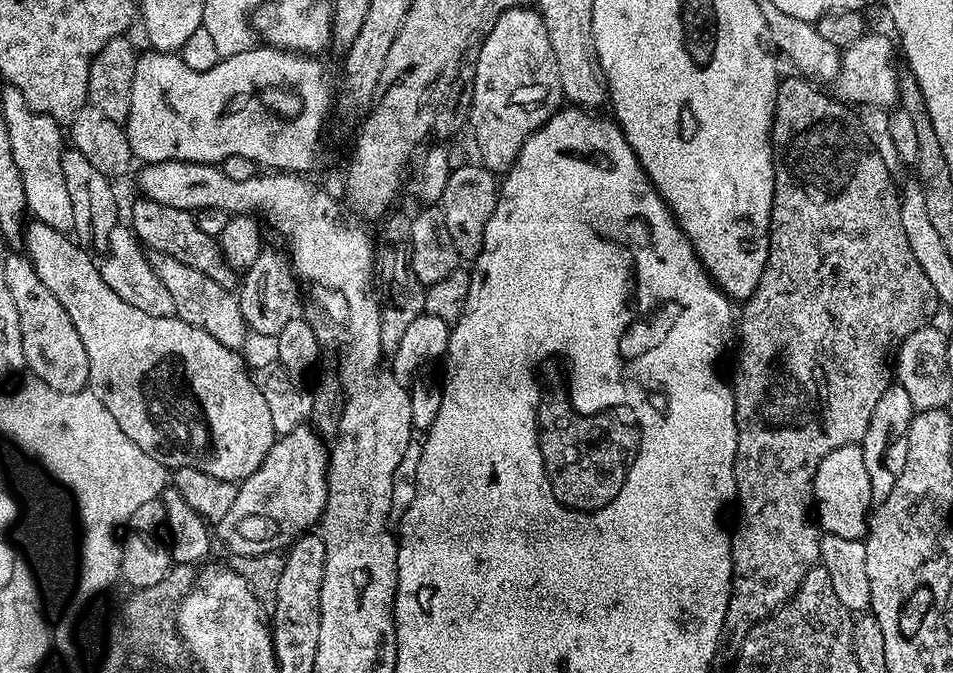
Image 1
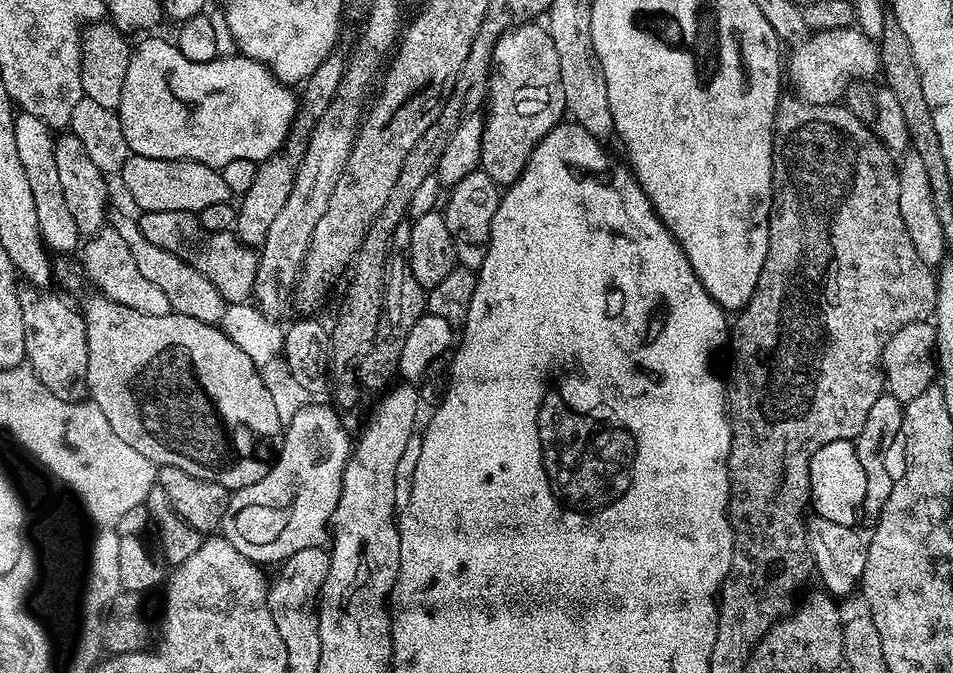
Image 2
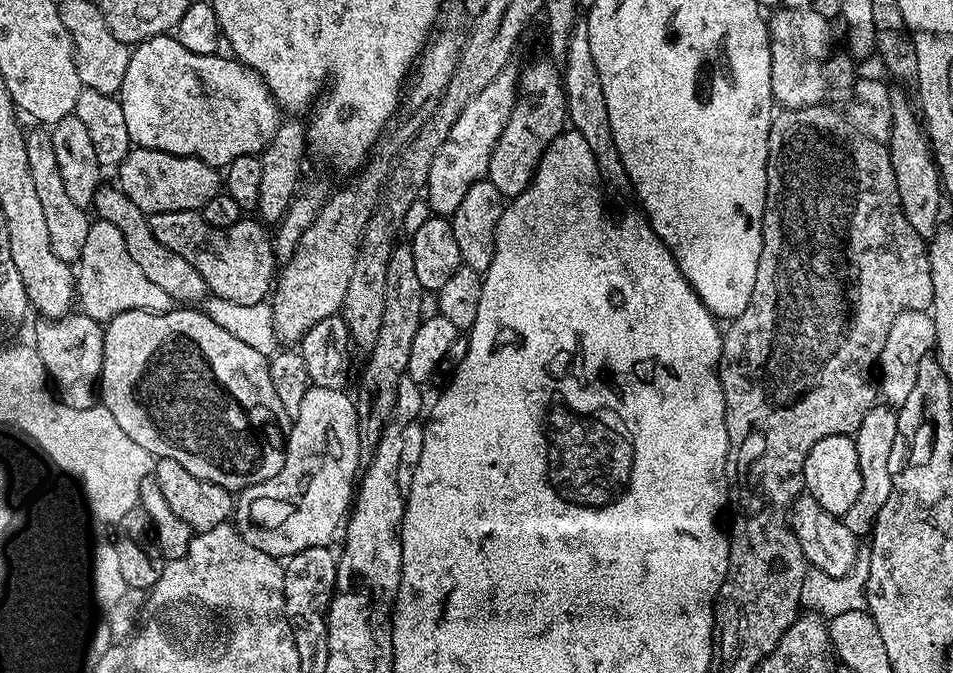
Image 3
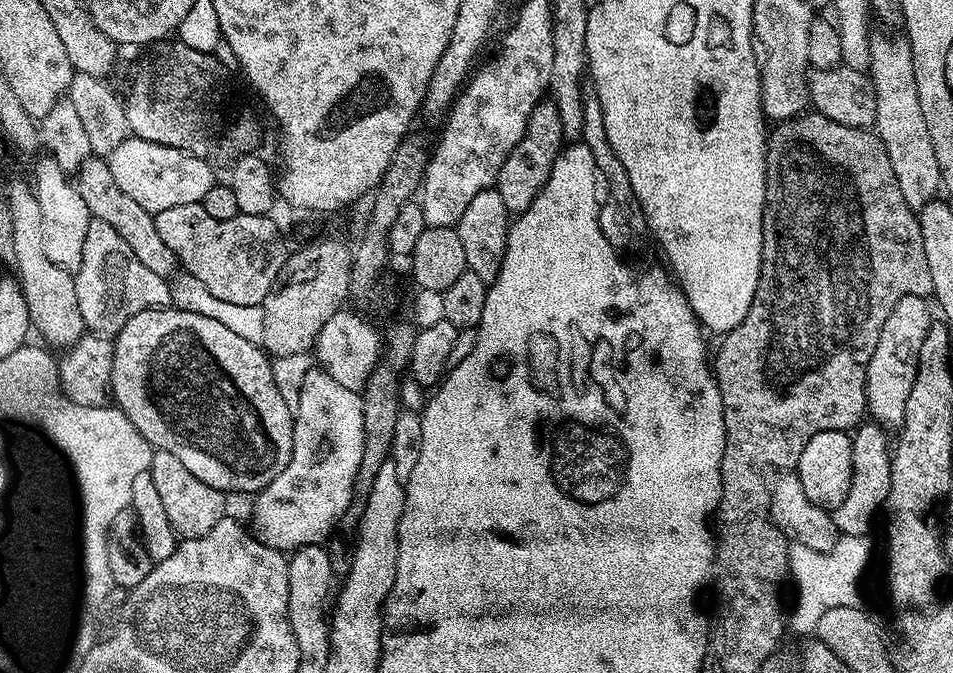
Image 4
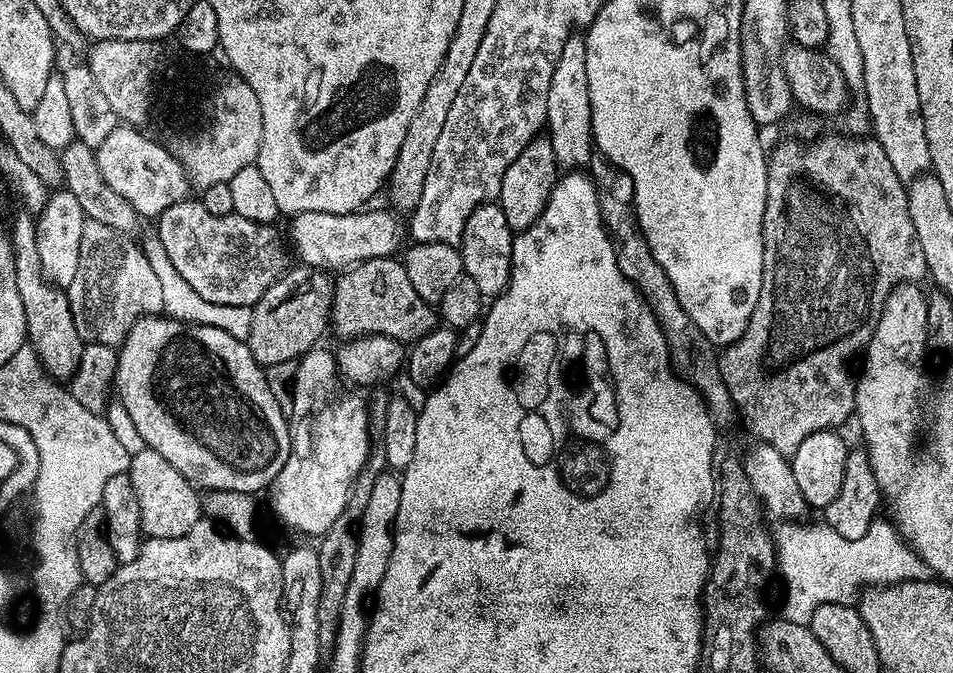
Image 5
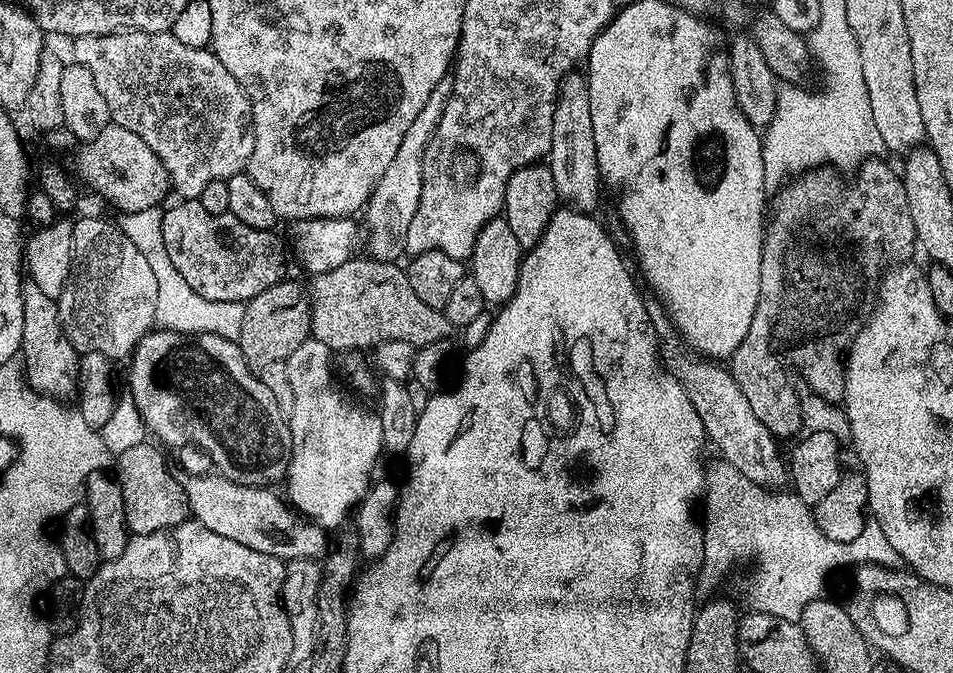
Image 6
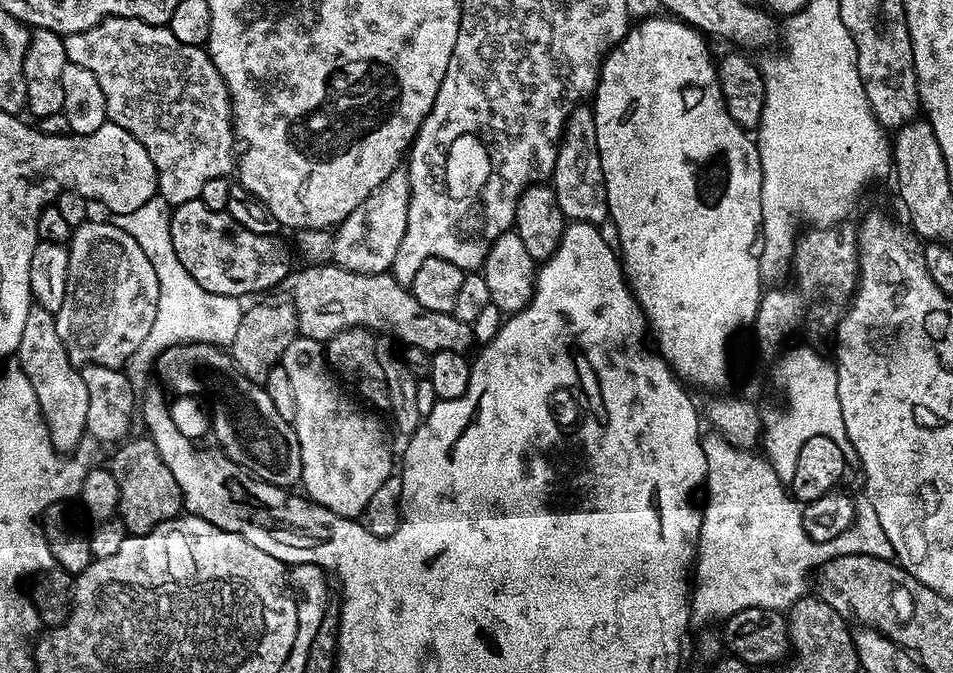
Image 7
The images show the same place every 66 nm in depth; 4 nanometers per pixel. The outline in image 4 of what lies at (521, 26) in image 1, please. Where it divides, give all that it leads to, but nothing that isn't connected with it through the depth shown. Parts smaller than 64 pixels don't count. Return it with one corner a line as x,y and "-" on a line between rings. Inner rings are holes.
550,102
537,104
530,114
524,136
514,146
514,150
510,150
506,162
502,162
502,170
494,185
496,192
502,194
502,202
506,202
508,213
519,214
530,207
537,194
546,186
550,170
565,144
566,137
556,107

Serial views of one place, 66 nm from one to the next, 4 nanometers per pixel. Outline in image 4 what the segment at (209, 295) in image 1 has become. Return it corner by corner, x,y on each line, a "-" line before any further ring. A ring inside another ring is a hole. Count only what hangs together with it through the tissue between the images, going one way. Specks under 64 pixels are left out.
89,157
87,162
76,173
75,186
82,197
82,202
90,210
92,218
113,226
119,236
130,246
134,256
148,270
152,270
154,274
165,278
174,274
172,272
178,266
176,259
173,251
159,237
153,213
143,210
142,206
138,205
134,198
122,194
122,190
118,187
118,182
114,181
113,174
110,173
107,159

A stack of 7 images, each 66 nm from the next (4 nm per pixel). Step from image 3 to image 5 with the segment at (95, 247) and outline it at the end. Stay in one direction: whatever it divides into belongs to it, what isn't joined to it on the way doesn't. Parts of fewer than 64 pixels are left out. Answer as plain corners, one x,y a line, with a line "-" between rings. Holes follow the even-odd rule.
84,221
78,271
74,273
74,282
67,293
74,324
87,343
119,346
134,322
144,316
155,316
162,309
162,285
158,283
143,247
131,239
131,235
111,229
105,223

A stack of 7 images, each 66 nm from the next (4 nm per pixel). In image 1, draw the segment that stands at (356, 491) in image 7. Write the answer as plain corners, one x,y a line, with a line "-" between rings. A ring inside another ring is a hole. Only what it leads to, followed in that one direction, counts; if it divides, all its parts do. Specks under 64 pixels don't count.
312,426
296,428
290,434
279,437
266,454
262,466
246,477
236,489
234,506
230,506
226,518
218,521
220,536
233,548
236,556
263,557
275,546
276,540
295,541
305,535
312,523
319,521
328,501
328,457
330,448

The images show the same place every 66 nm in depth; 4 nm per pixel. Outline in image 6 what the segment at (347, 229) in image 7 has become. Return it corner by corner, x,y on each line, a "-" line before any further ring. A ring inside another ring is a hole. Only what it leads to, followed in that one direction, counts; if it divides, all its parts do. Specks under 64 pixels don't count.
447,76
442,82
438,82
438,86
427,98
425,106
422,106
421,113
414,118
413,125
406,130
393,161
378,180
378,185
372,191
371,198
364,207
364,215
366,214
366,222
370,228
369,255
373,260
394,262
401,259
400,256
403,257
405,253
406,233
414,220
418,202
421,201
422,170
424,169
426,146
429,145
430,138
433,137
434,130
441,121
442,111
445,109
451,92
452,80

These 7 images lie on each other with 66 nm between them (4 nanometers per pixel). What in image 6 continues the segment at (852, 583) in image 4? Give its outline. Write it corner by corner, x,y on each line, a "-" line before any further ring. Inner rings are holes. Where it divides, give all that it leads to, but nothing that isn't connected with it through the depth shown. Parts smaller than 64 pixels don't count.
720,462
716,469
709,471
706,476
706,496
708,492
708,524
703,525
704,530
704,561
698,573
698,592
701,597
708,598
724,580
724,575
735,564
743,560
753,560
756,565
748,576
748,605
753,612
769,612
778,618
800,621
802,610
810,602
821,599
825,595
824,583
828,575
835,568
844,568
847,564
859,566
861,564
891,565
894,553
880,533
880,527
875,522
865,524
861,536
852,542
834,542
826,538
818,528
813,516
813,509
803,504
799,496
782,490
769,490
750,482
736,469
733,464

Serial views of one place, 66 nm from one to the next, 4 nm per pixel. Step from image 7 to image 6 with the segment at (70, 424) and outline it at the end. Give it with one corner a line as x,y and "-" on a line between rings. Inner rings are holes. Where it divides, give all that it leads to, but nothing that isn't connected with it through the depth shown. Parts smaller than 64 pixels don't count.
31,282
23,285
22,294
22,366
29,384
36,392
53,398
75,397
78,392
78,377
82,372
81,357
76,357
77,345
60,322
60,306
57,301
46,298
38,286

